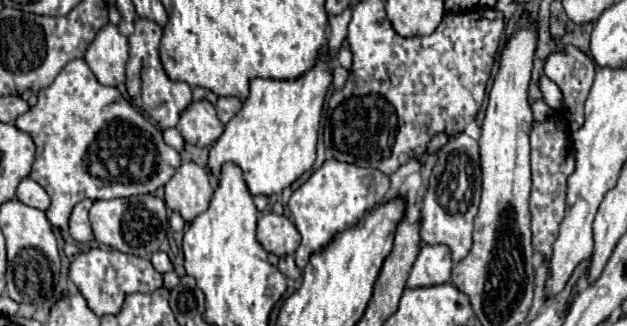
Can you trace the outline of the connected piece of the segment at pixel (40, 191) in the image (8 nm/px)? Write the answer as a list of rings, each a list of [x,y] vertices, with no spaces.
[[[24,178],[18,186],[18,192],[16,192],[18,200],[26,206],[32,206],[32,208],[38,208],[42,212],[46,212],[50,208],[50,196],[46,194],[46,190],[36,184],[32,178]]]

